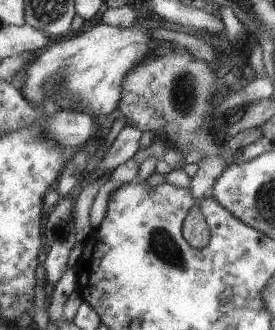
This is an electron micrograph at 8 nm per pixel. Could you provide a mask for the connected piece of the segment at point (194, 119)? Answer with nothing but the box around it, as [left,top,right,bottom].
[116,42,225,198]

